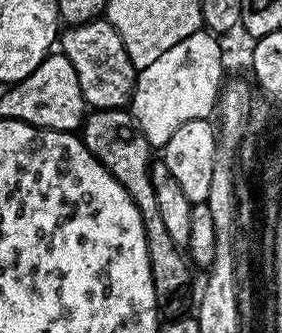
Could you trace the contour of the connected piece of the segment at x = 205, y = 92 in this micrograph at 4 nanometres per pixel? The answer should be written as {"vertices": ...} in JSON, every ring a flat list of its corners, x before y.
{"vertices":[[207,31,186,35,180,45,170,47,150,67,136,74,130,112,148,144,163,147,182,127,194,119,208,119,217,112,224,74,224,53,215,36]]}

